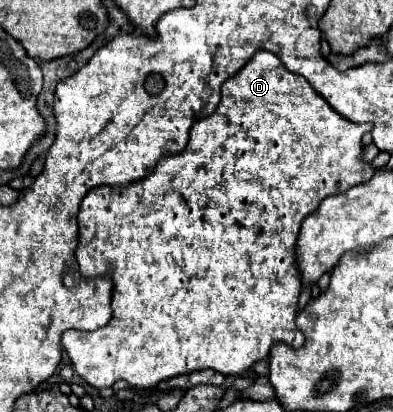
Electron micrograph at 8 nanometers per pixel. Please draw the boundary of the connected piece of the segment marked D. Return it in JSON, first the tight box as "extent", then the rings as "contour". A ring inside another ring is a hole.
{"extent":[62,49,374,389],"contour":[[[264,49],[256,51],[252,59],[242,67],[242,71],[230,77],[222,85],[222,89],[224,89],[222,97],[224,101],[220,101],[218,109],[208,119],[200,119],[200,123],[192,125],[190,141],[180,155],[170,155],[162,159],[156,165],[156,171],[152,171],[148,177],[132,185],[96,187],[88,191],[88,195],[82,199],[78,213],[76,259],[82,277],[88,279],[98,275],[108,275],[112,279],[112,303],[110,303],[112,319],[108,321],[108,325],[96,331],[78,331],[78,329],[66,331],[66,335],[62,337],[62,349],[64,353],[68,353],[76,373],[96,389],[112,387],[116,381],[126,381],[136,389],[150,389],[166,379],[188,375],[202,369],[214,369],[224,375],[242,375],[248,369],[252,369],[254,363],[266,359],[274,343],[286,343],[290,347],[304,345],[304,335],[294,325],[298,311],[298,297],[302,291],[294,257],[298,231],[302,221],[308,215],[312,215],[326,197],[346,193],[350,187],[364,183],[374,175],[374,169],[362,163],[362,135],[366,131],[372,131],[372,123],[352,123],[342,115],[338,115],[310,87],[310,83],[304,77],[284,69],[282,61],[274,53],[268,53]]]}

